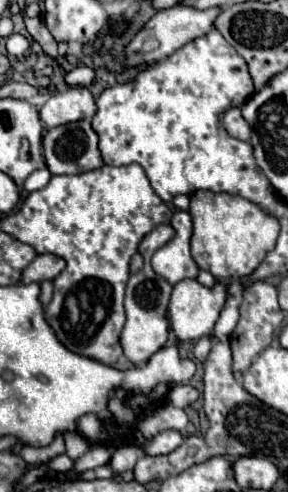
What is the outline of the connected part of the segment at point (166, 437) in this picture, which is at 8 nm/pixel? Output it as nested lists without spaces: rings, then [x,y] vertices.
[[[161,431],[159,435],[151,437],[149,443],[141,447],[141,451],[147,455],[167,455],[175,451],[181,443],[183,443],[183,437],[179,435],[179,431]]]

